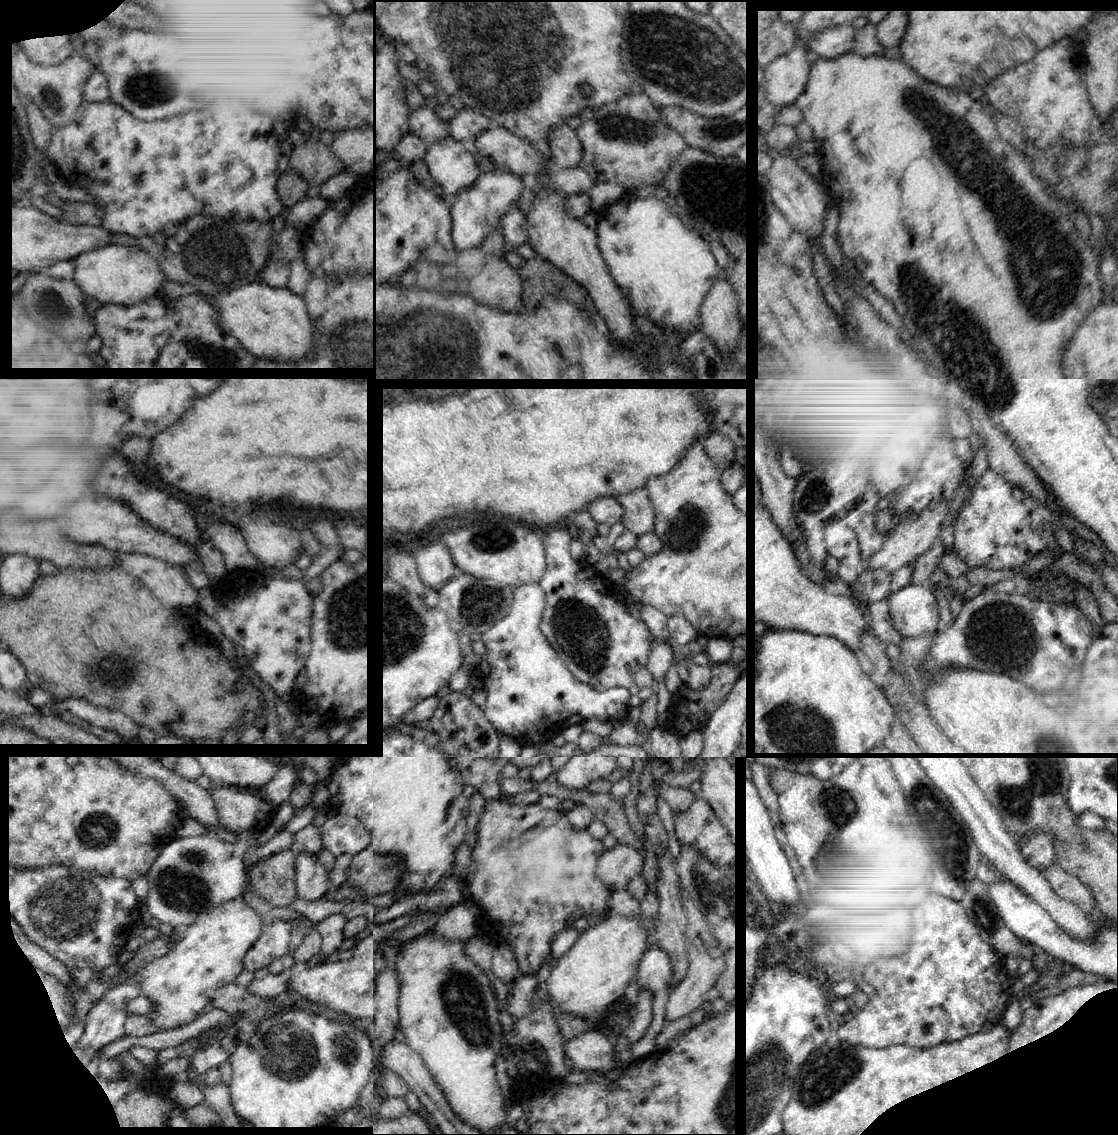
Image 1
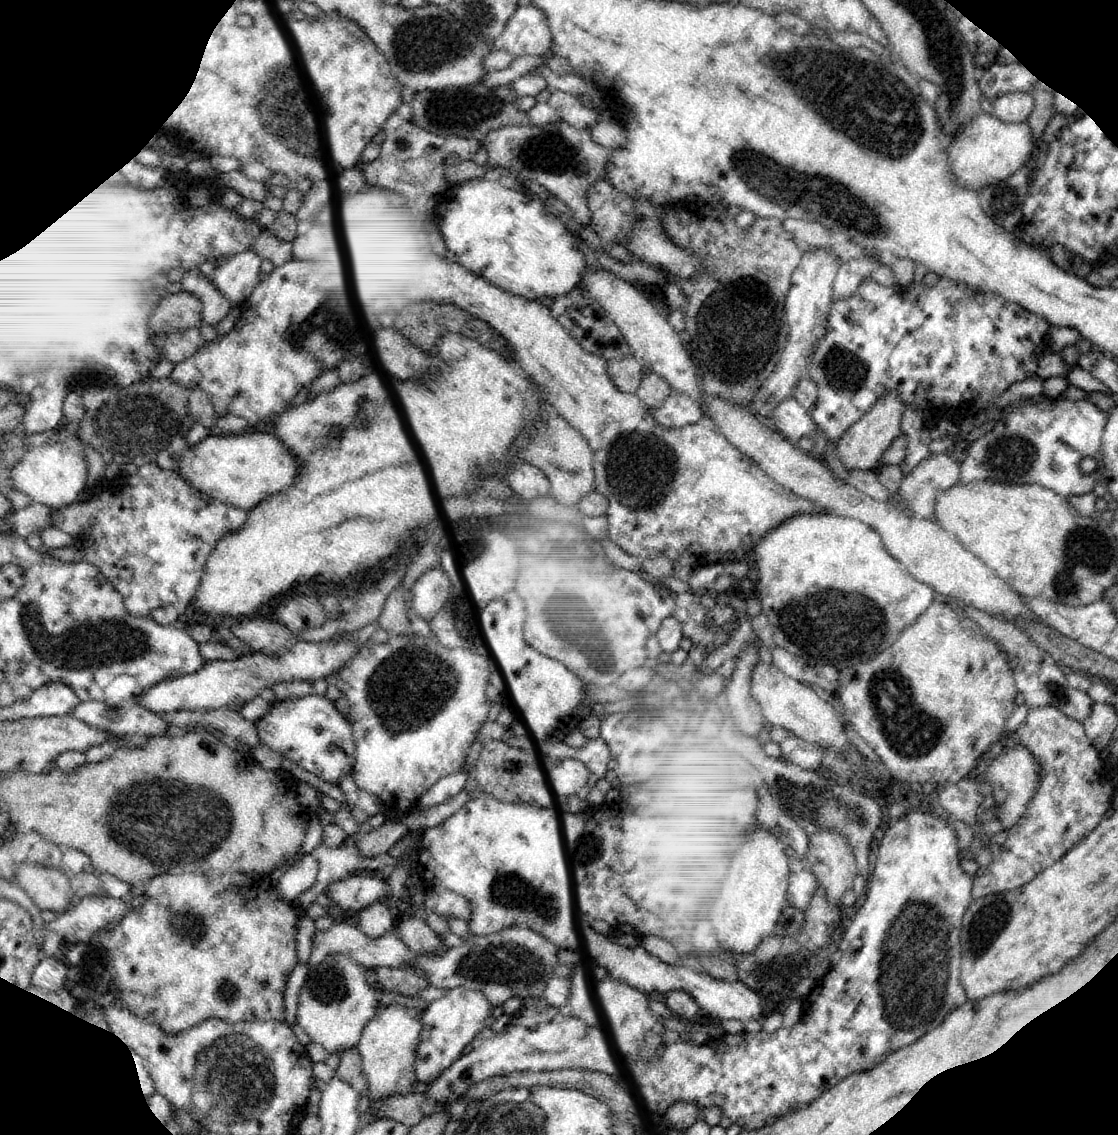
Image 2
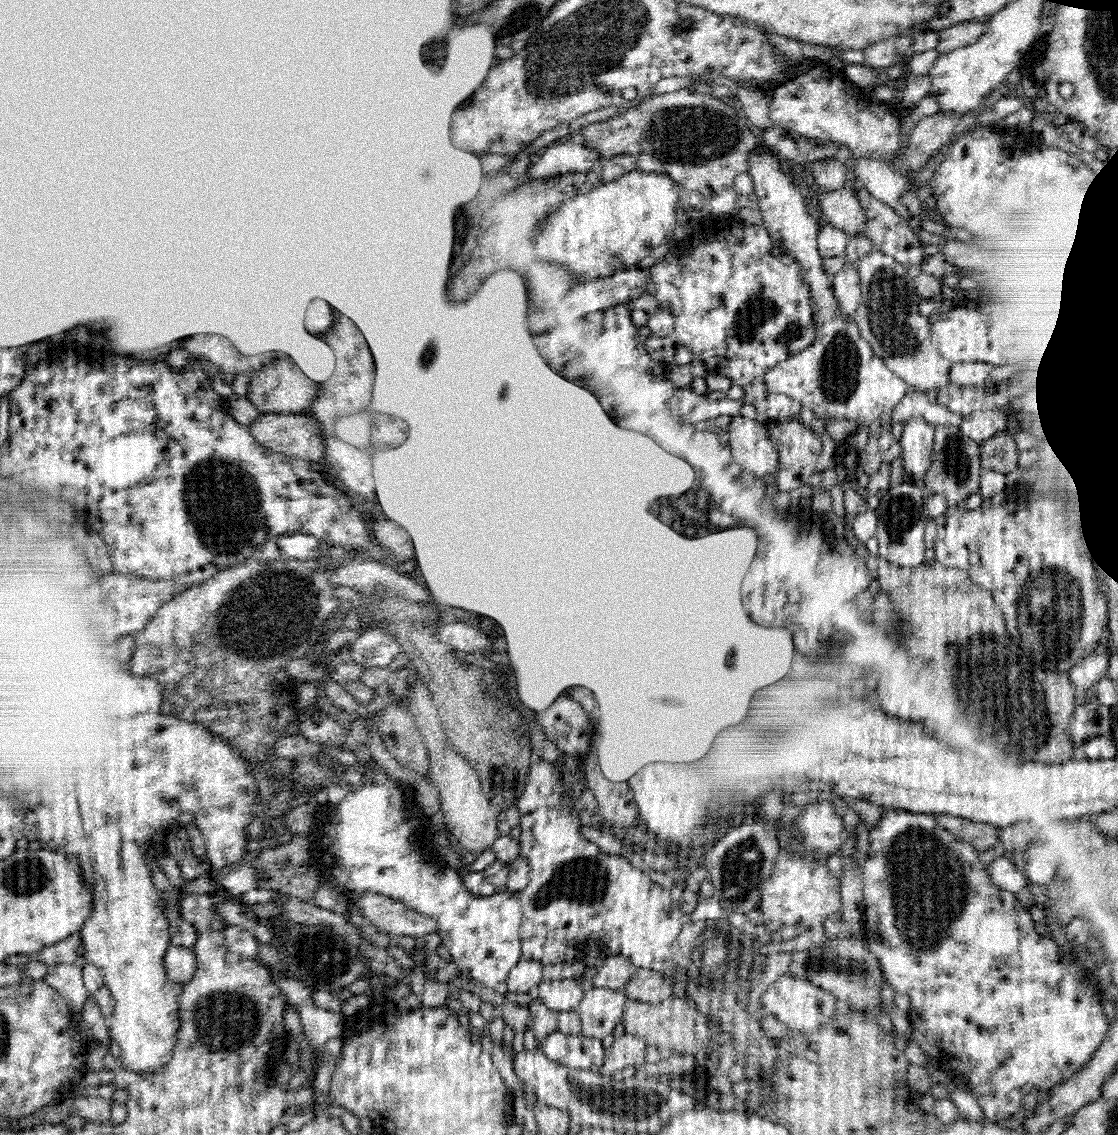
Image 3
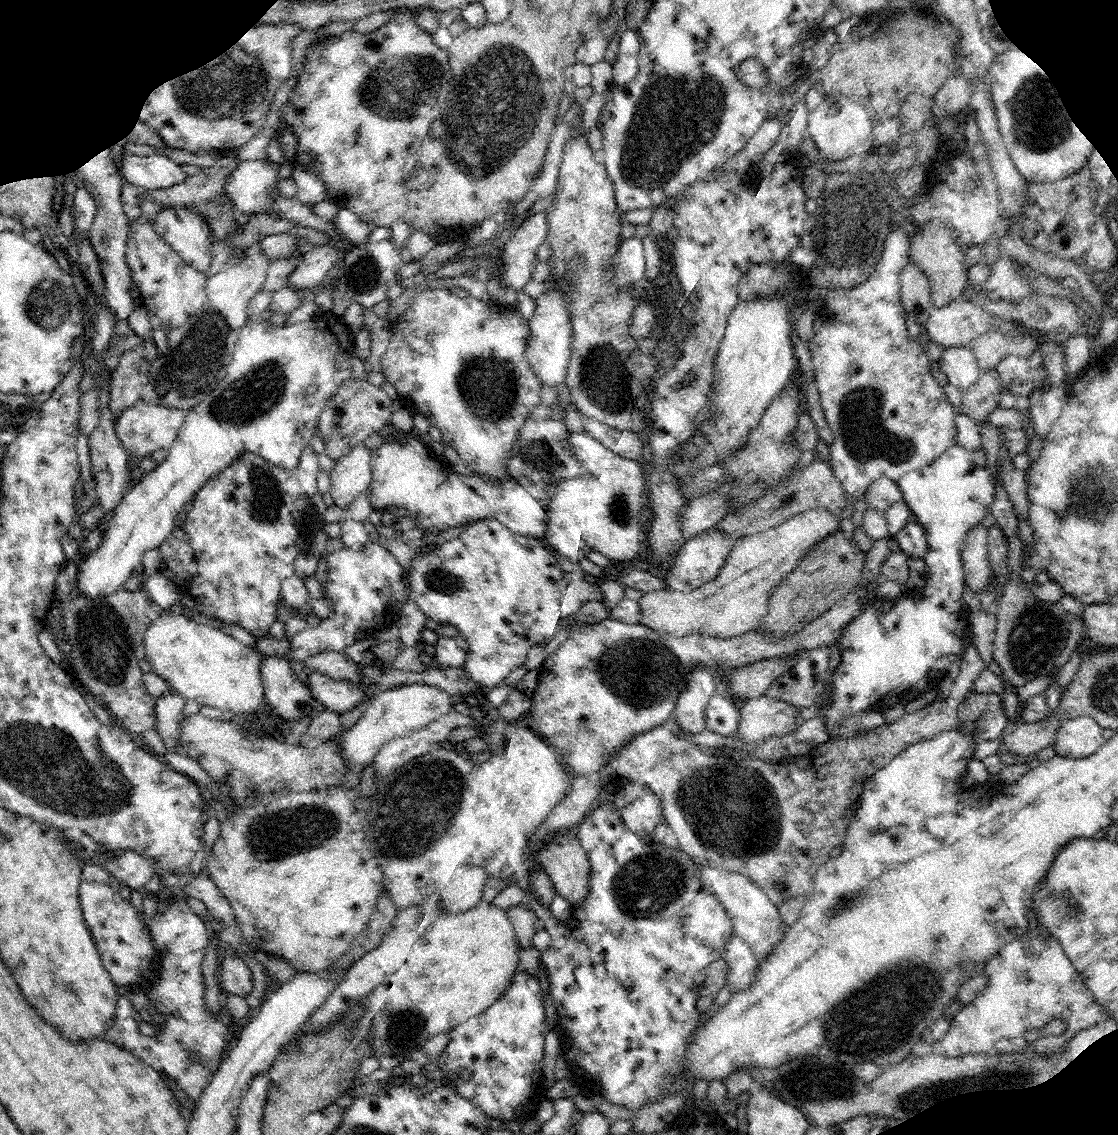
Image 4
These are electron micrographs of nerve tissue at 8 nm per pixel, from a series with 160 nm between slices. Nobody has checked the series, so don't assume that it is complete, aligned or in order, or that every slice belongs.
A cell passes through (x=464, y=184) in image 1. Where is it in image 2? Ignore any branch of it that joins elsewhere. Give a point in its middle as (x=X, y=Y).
(x=311, y=241)

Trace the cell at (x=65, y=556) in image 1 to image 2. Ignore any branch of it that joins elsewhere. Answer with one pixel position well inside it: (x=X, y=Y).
(x=29, y=744)

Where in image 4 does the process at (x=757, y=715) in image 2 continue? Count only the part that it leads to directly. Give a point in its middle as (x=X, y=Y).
(x=333, y=694)

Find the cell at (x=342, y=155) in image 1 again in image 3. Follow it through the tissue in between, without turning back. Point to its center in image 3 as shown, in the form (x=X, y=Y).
(x=562, y=995)

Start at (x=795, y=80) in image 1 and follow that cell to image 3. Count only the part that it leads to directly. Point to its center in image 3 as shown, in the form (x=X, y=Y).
(x=179, y=961)

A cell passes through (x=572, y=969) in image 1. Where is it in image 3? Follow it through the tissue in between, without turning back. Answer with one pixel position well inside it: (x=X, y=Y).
(x=600, y=233)

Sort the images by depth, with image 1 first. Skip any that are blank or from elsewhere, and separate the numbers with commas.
1, 2, 4, 3

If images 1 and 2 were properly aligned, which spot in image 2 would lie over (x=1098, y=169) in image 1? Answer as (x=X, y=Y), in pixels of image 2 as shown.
(x=875, y=14)

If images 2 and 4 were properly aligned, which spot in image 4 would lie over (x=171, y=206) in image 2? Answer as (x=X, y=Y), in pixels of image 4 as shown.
(x=1046, y=322)

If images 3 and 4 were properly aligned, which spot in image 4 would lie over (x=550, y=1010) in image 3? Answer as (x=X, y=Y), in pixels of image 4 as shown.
(x=985, y=376)

